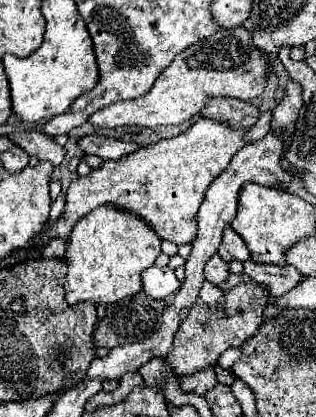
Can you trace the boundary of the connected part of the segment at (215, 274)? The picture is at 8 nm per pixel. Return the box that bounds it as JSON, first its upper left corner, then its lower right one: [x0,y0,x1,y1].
[204,255,228,285]

